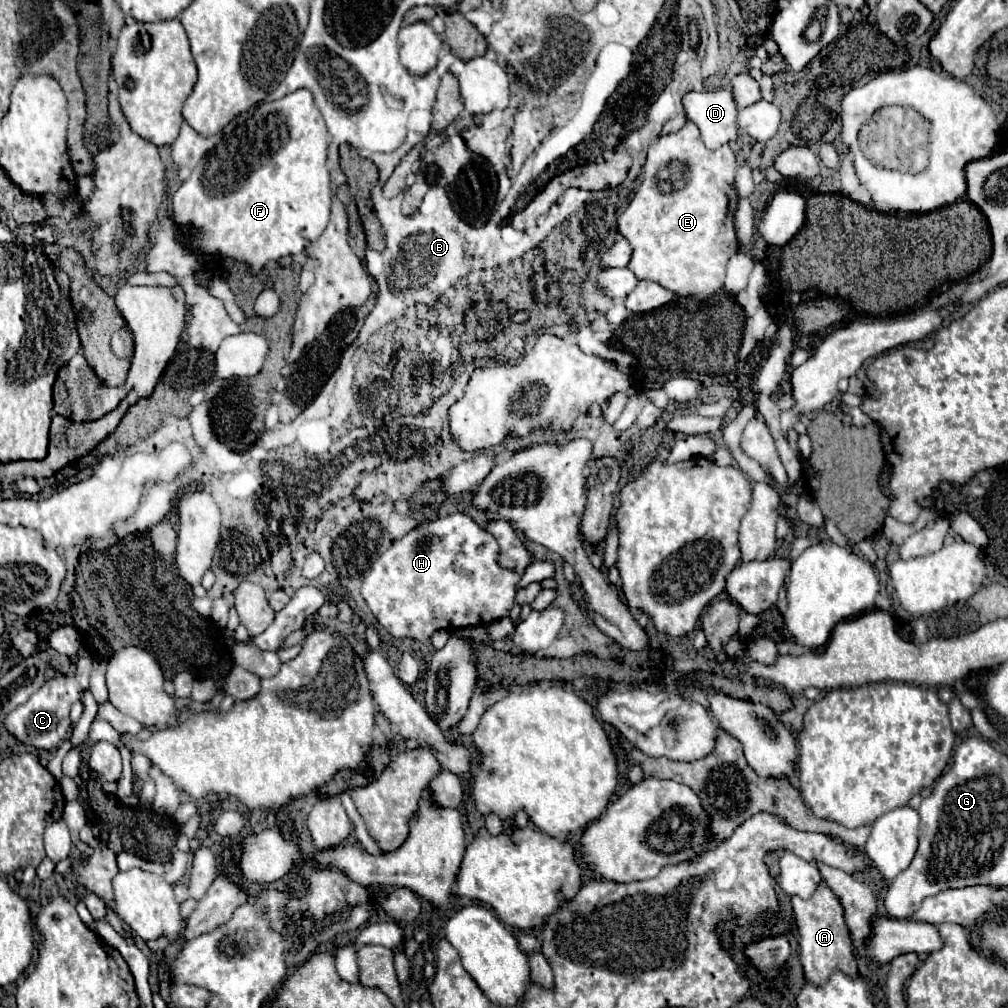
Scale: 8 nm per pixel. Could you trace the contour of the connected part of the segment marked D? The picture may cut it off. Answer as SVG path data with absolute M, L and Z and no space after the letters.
M730 88L716 92L688 92L682 98L686 118L694 122L708 150L736 140L736 102Z

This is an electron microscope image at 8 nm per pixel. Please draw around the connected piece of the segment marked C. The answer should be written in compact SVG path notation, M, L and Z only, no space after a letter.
M80 657L76 662L76 672L73 677L56 676L56 678L50 678L38 692L34 692L30 696L30 700L26 704L18 706L16 710L12 710L6 716L4 726L8 728L8 732L12 732L20 742L24 742L28 746L54 752L58 748L58 744L68 736L70 708L76 700L80 700L80 694L88 689L92 668L92 657Z

